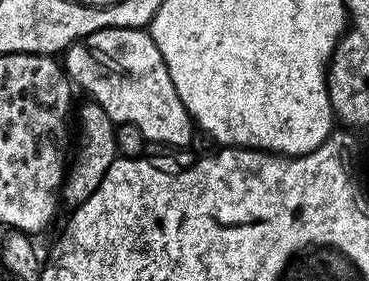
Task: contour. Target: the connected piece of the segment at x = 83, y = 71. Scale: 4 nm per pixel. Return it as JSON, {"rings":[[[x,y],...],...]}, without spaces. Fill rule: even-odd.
{"rings":[[[111,27],[89,34],[88,38],[77,41],[63,54],[64,71],[68,79],[79,89],[83,88],[94,103],[99,104],[111,122],[117,126],[131,123],[147,140],[183,148],[190,144],[195,123],[169,77],[168,67],[146,29]]]}

